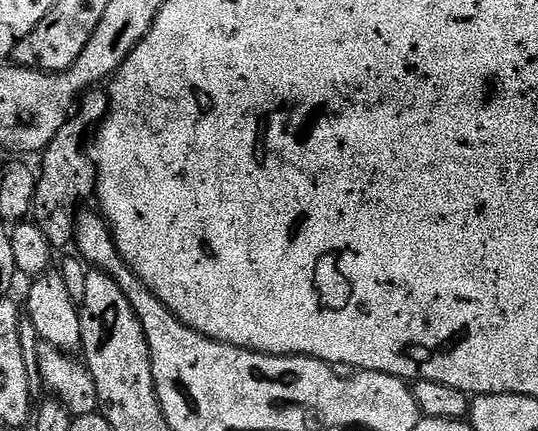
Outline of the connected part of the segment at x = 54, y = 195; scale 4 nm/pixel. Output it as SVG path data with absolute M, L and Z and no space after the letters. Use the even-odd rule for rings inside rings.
M93 88L79 98L74 115L69 117L68 122L60 128L58 135L54 135L54 139L42 153L44 166L38 169L30 217L53 250L60 251L67 245L73 244L78 207L87 202L84 201L87 197L91 198L95 194L96 167L92 163L91 156L86 152L86 142L94 127L99 126L107 116L108 94L103 88ZM88 132L90 132L89 137ZM84 140L86 140L85 145Z

